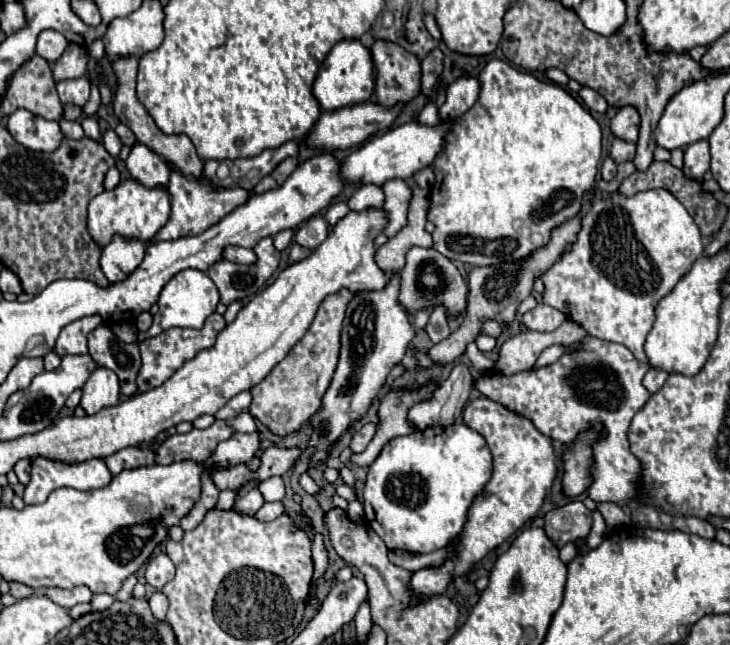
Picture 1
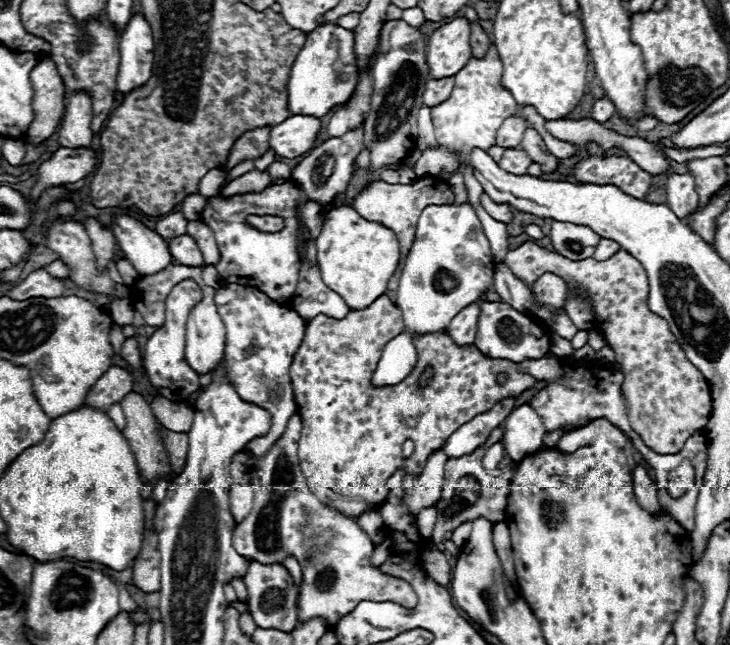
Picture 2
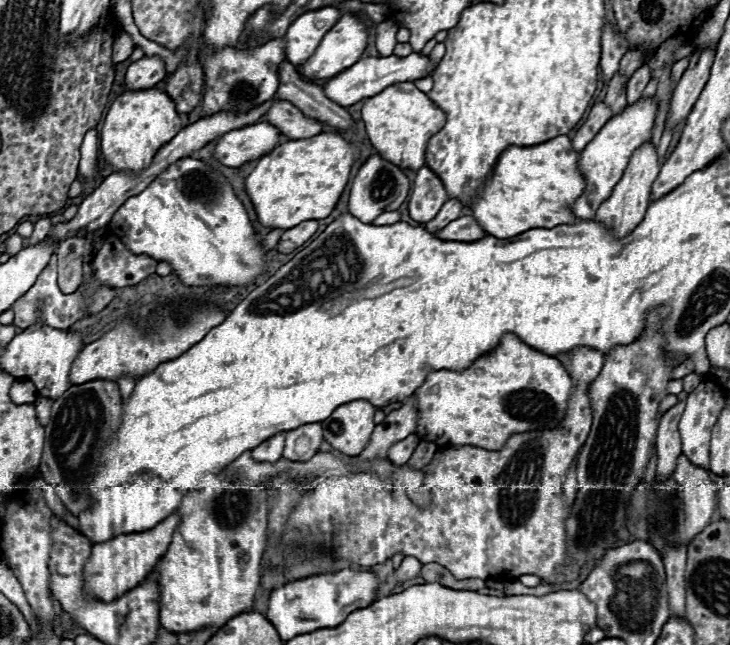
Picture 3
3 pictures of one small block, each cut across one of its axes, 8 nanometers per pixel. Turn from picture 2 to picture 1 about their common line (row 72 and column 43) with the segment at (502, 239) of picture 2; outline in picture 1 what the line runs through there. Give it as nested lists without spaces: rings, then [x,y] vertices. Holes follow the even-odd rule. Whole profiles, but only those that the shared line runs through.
[[[38,456],[32,462],[30,482],[24,488],[24,502],[42,504],[46,502],[52,490],[62,486],[76,488],[76,490],[102,488],[106,486],[106,482],[110,482],[110,478],[112,478],[110,470],[106,470],[106,464],[98,458],[78,464],[66,464],[66,462]]]

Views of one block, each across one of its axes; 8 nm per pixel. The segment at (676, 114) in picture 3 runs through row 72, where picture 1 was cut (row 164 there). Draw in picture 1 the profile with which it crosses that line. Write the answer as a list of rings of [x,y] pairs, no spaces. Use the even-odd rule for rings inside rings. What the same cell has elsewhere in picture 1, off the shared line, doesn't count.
[[[698,140],[684,150],[684,176],[688,180],[700,180],[710,168],[710,146],[706,140]]]

